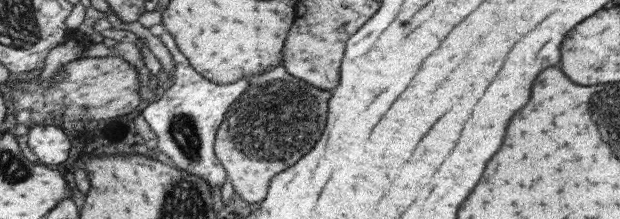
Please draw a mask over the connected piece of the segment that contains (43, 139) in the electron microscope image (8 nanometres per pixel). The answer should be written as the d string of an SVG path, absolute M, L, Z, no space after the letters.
M55 124L32 125L26 132L26 145L41 165L54 167L67 160L69 141Z

